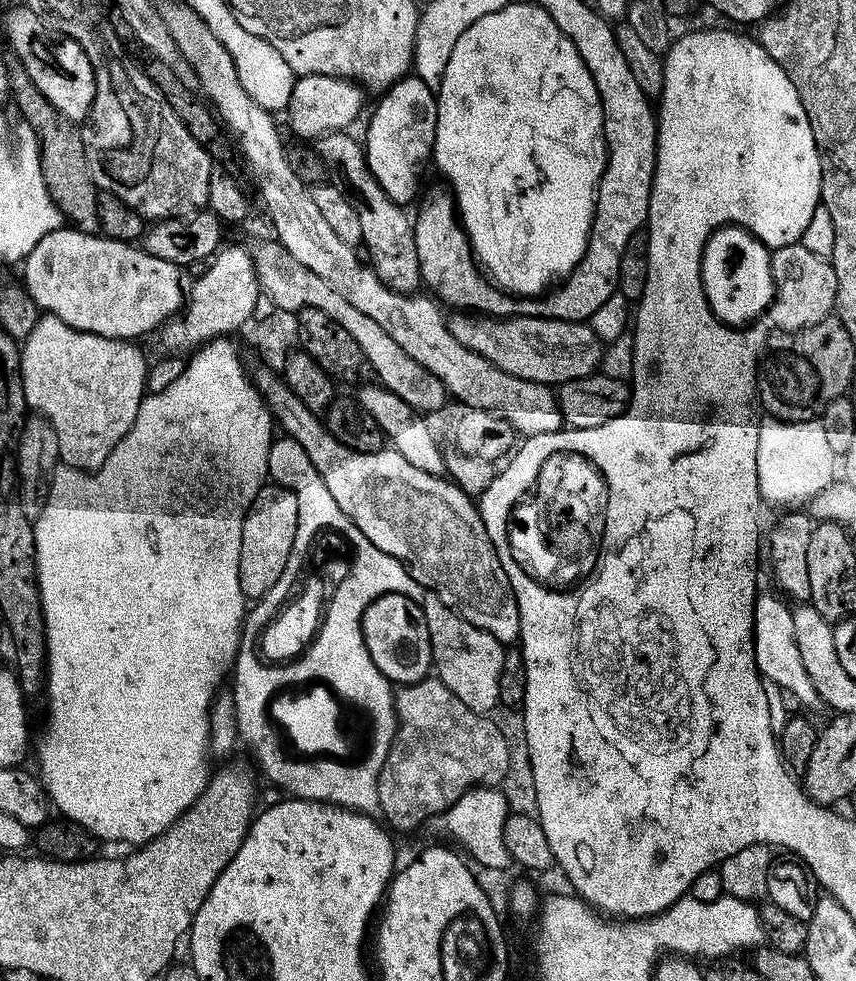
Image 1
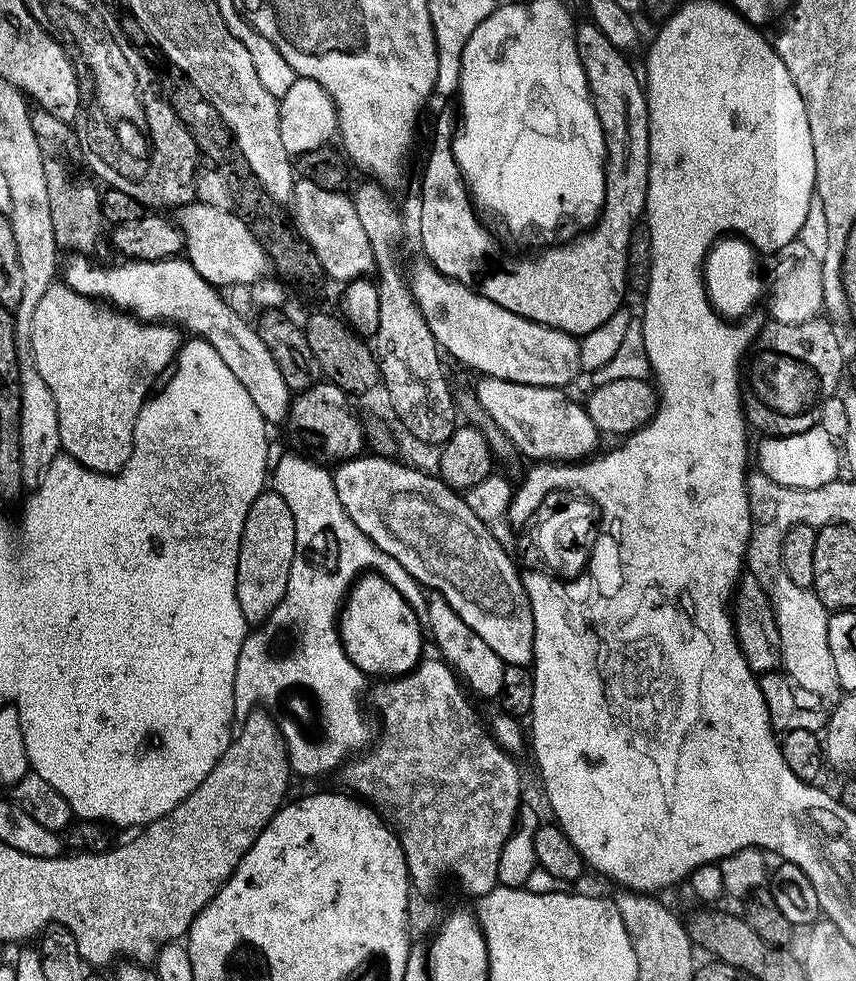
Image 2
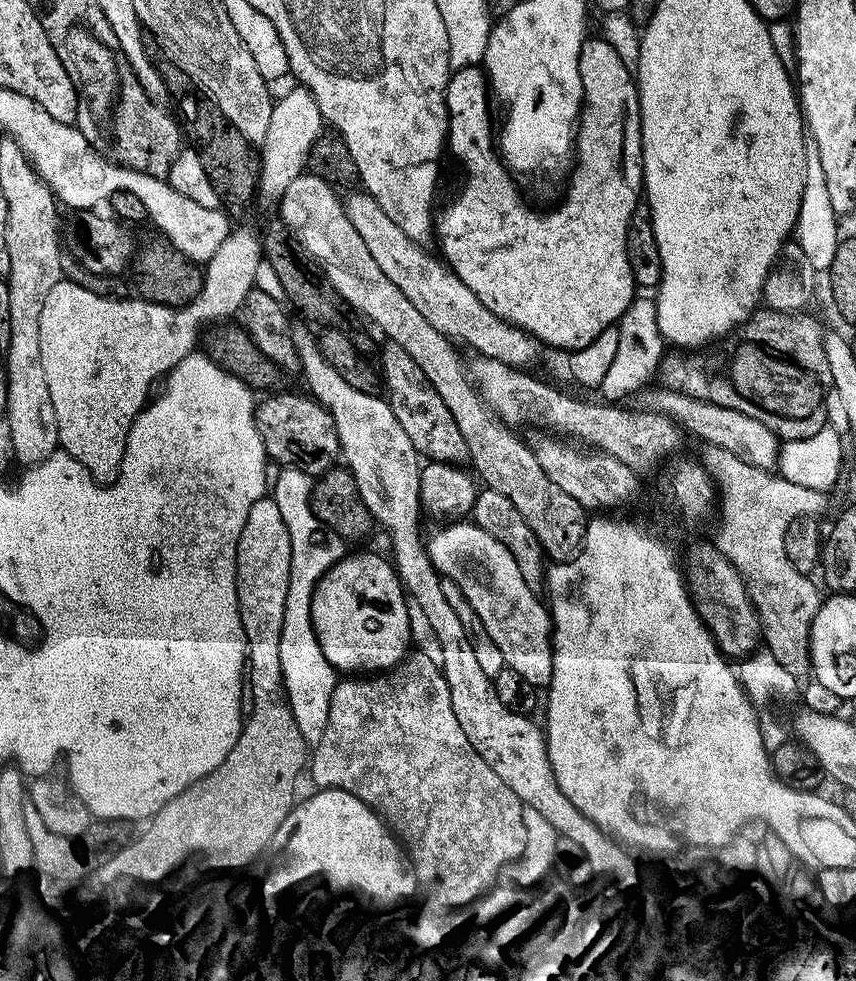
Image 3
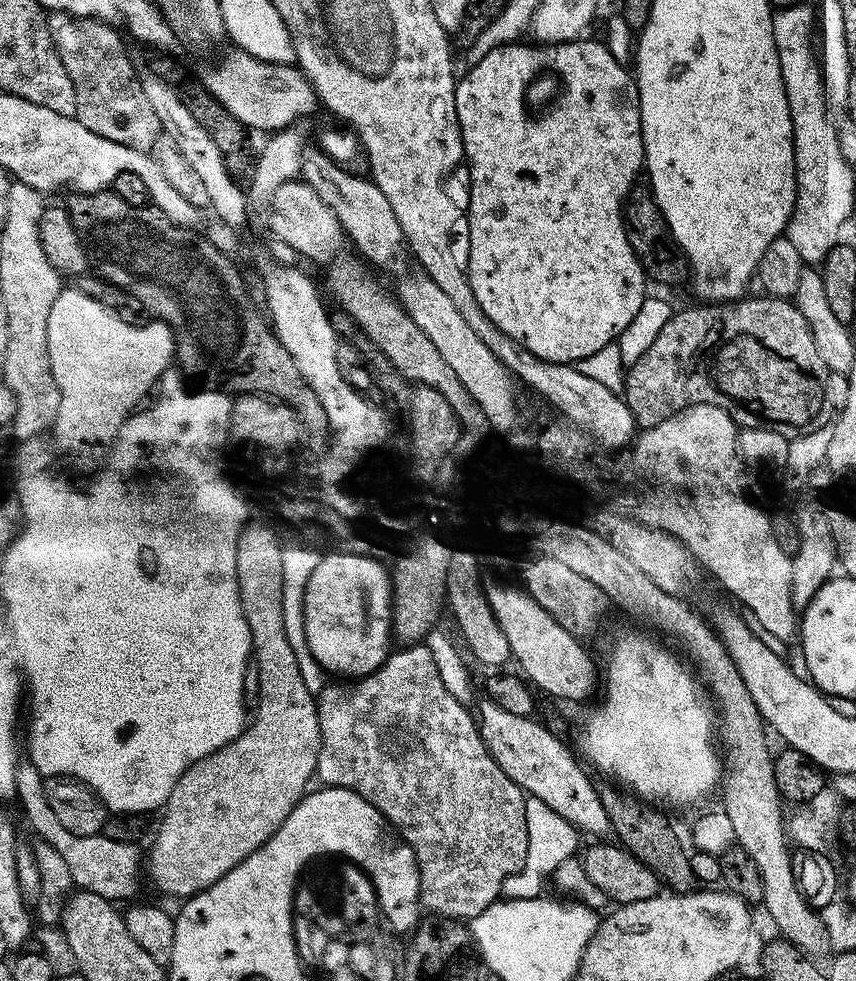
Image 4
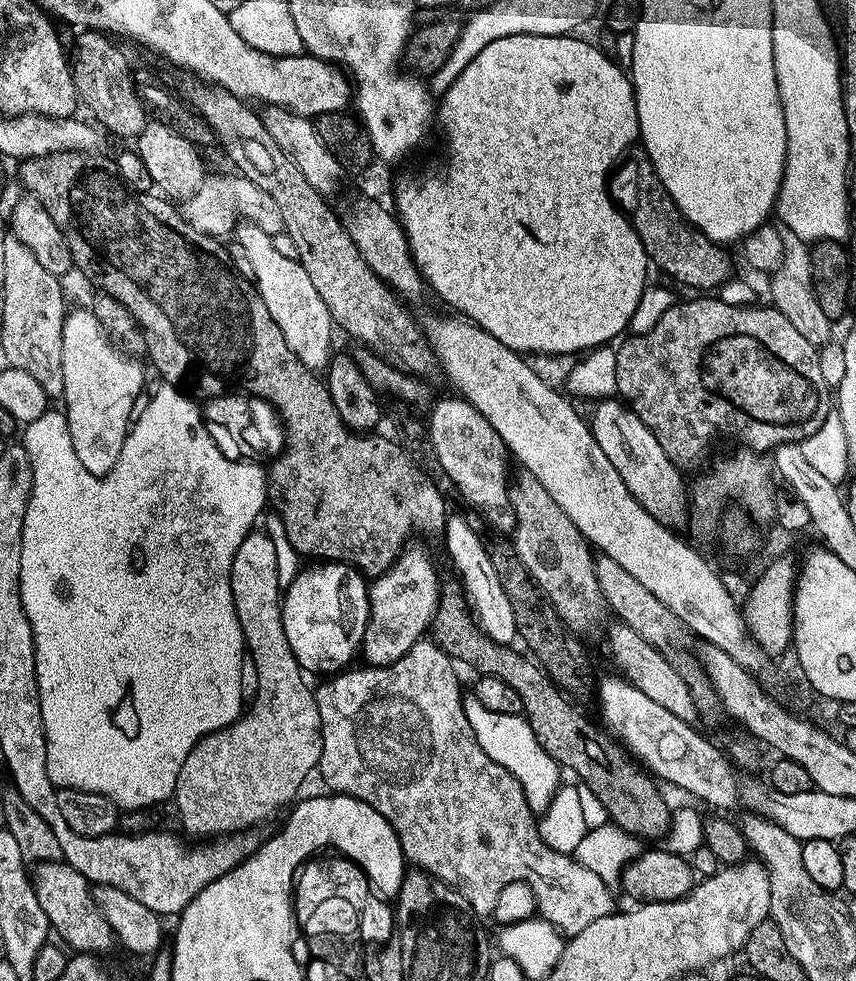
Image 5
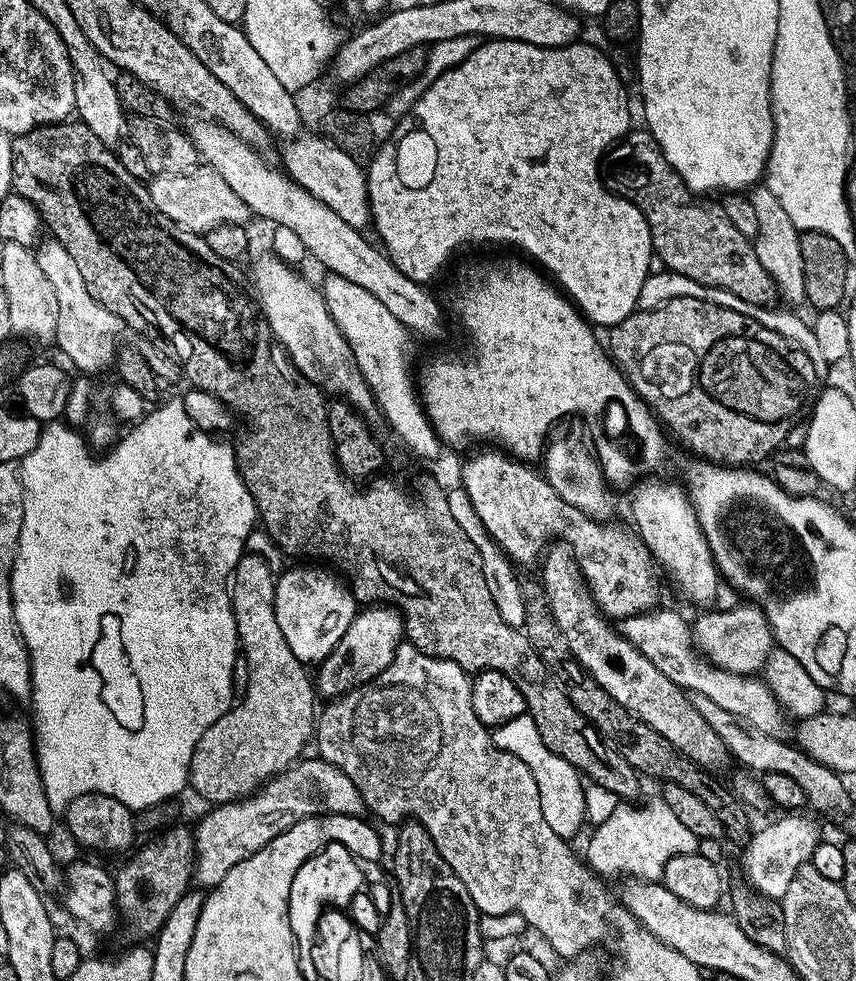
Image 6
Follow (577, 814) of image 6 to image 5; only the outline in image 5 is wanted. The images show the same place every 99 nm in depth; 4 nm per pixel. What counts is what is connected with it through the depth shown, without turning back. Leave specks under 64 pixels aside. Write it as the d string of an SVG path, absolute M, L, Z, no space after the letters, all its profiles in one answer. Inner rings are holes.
M474 694L464 696L463 700L463 713L466 714L466 720L470 722L471 729L474 730L475 740L482 747L483 753L486 754L491 761L498 763L508 772L515 775L517 781L523 787L523 792L527 796L529 807L536 807L539 798L545 800L551 799L558 790L558 783L562 770L556 760L550 758L545 752L545 748L538 742L537 736L533 732L527 717L518 714L494 714L492 711L487 710L482 702L478 702Z

